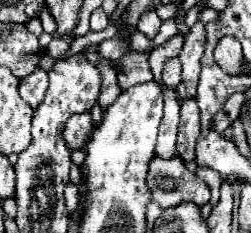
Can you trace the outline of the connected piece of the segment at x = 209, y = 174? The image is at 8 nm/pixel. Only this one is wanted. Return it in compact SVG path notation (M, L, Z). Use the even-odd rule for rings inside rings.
M198 166L196 174L210 186L210 192L212 193L210 203L215 206L218 198L220 198L220 180L222 180L222 176L216 170L206 168L206 166Z

